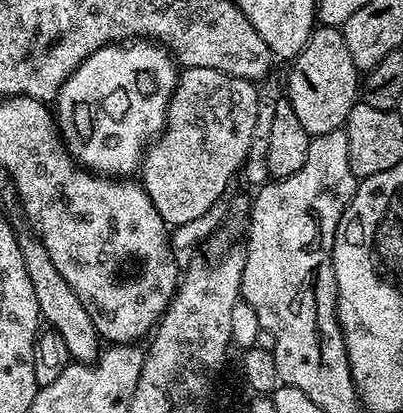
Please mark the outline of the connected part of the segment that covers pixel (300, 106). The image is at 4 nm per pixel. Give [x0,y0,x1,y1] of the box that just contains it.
[286,26,361,137]

